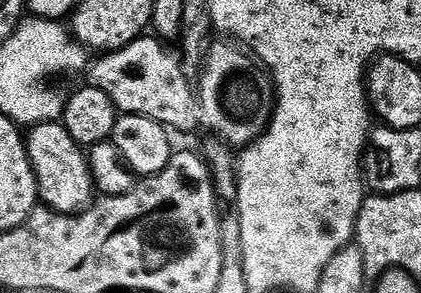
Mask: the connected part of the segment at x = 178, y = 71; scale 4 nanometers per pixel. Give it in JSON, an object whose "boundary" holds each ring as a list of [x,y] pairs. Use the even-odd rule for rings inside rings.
{"boundary":[[[157,37],[137,39],[118,51],[95,58],[98,60],[95,63],[93,60],[84,72],[85,82],[100,89],[100,93],[108,93],[108,97],[112,97],[115,109],[123,115],[143,115],[175,132],[194,131],[199,127],[231,149],[245,149],[255,143],[270,124],[270,116],[274,114],[276,88],[274,80],[241,46],[226,43],[215,42],[206,52],[206,62],[200,71],[202,76],[198,79],[198,91],[194,91],[193,85],[190,84],[190,79],[186,76],[187,68],[181,58],[175,52],[173,55],[166,48],[169,46]]]}

